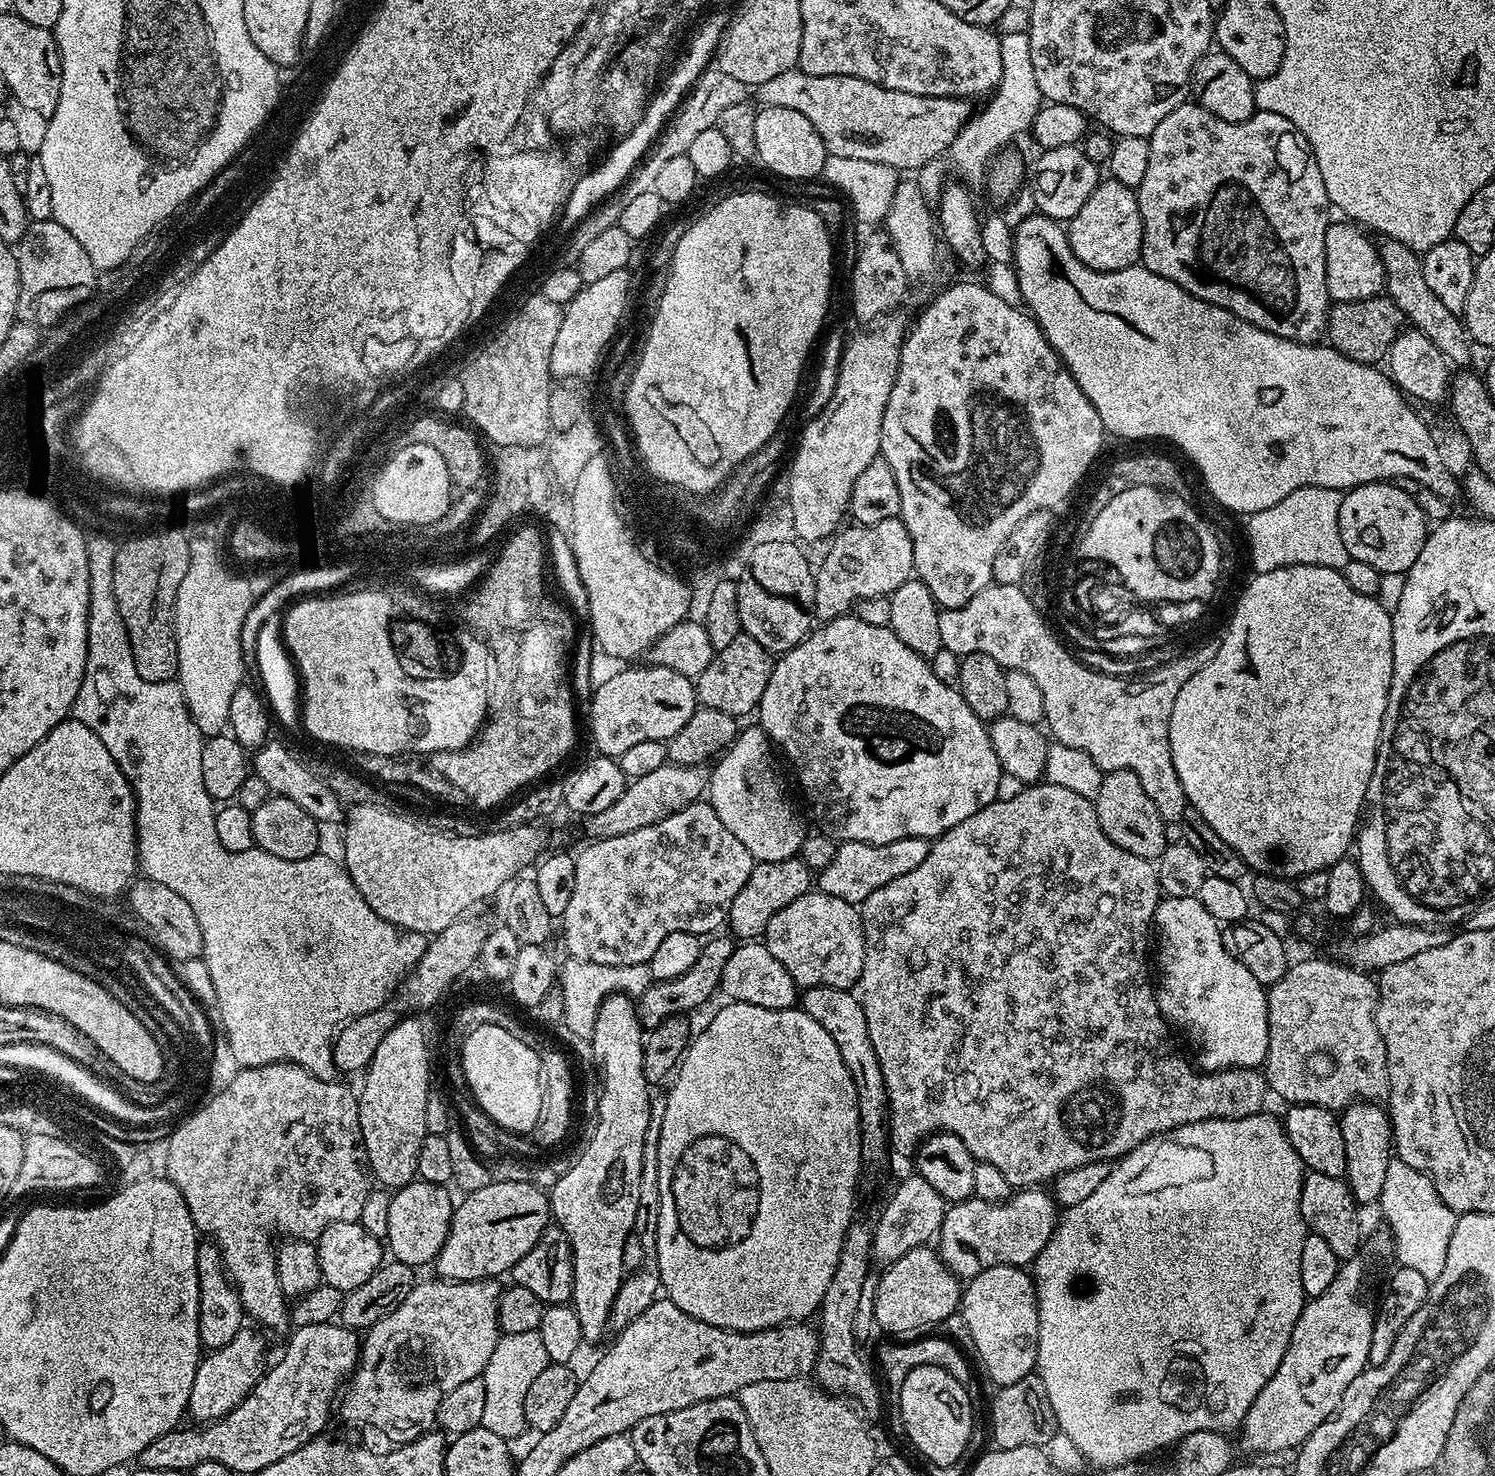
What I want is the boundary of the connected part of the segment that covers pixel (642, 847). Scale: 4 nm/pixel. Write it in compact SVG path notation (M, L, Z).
M707 802L690 804L685 809L670 814L668 818L663 818L656 825L644 826L640 830L633 830L628 834L622 834L620 837L593 839L585 844L586 846L581 852L575 853L574 890L570 893L570 903L566 906L562 917L564 948L568 951L567 955L571 959L598 962L606 966L647 964L648 959L654 954L654 950L658 950L662 938L666 938L666 934L693 932L695 936L704 938L715 933L719 929L716 927L719 924L721 927L727 921L730 906L734 902L734 898L738 898L738 890L742 890L742 886L746 886L754 863L750 850L746 850L746 846L742 846L742 842L738 842L738 838L734 838L734 834L730 834L730 830L726 830L722 818L718 818L718 814L713 810L712 805Z

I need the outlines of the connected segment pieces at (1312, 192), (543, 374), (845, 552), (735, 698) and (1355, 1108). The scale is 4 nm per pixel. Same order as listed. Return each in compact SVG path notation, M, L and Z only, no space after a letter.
M1195 102L1179 104L1148 137L1150 142L1150 162L1136 192L1136 201L1140 207L1142 218L1142 250L1140 259L1143 267L1154 274L1162 274L1162 278L1170 278L1182 290L1194 294L1194 298L1202 298L1214 306L1224 308L1230 314L1258 326L1275 336L1287 340L1296 340L1299 344L1310 344L1319 341L1325 335L1328 326L1328 310L1330 301L1326 290L1326 230L1330 223L1330 205L1326 194L1326 182L1322 182L1322 170L1318 170L1318 162L1312 156L1312 147L1306 138L1290 122L1290 118L1282 118L1282 114L1256 111L1246 122L1222 122L1222 118L1212 116L1205 108Z
M533 294L504 324L504 329L465 366L460 376L465 394L463 415L468 415L467 423L485 441L493 440L493 445L538 446L541 436L550 433L547 418L548 392L554 377L550 371L550 350L554 350L554 338L558 338L558 326L562 326L564 309L539 294Z
M899 516L873 524L853 523L851 527L841 527L831 537L827 545L828 553L820 568L818 564L814 572L815 615L824 622L845 615L862 600L891 596L894 590L898 590L898 586L902 586L902 582L913 579L914 576L914 546L910 542L910 530L906 530Z
M741 630L738 638L734 638L730 646L719 649L713 655L710 666L694 678L696 699L703 707L722 710L737 718L743 718L747 712L755 713L760 707L766 682L770 682L773 663L773 653L768 652L762 642L754 642L754 638Z
M1357 1102L1343 1109L1338 1116L1340 1129L1342 1130L1342 1142L1346 1145L1346 1174L1343 1179L1347 1181L1348 1188L1353 1198L1360 1206L1376 1204L1382 1194L1382 1186L1386 1183L1386 1166L1394 1158L1394 1145L1392 1142L1392 1121L1388 1119L1388 1113L1379 1103Z

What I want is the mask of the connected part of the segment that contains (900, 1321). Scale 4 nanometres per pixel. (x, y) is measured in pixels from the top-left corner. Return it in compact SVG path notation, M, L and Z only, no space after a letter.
M935 1247L915 1248L902 1258L887 1265L879 1273L877 1298L874 1314L881 1333L912 1332L915 1328L932 1330L935 1324L957 1315L962 1295L962 1284L952 1271L944 1264Z

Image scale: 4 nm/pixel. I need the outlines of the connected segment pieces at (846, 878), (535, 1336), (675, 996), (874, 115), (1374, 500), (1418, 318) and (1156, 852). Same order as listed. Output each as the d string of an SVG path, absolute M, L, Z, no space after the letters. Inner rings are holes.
M917 836L910 838L898 838L898 842L886 842L885 844L867 844L866 842L854 842L846 840L836 845L836 857L830 862L830 866L819 869L819 891L830 894L834 898L842 898L842 902L850 902L854 905L863 904L878 886L886 886L886 882L894 882L894 878L902 878L902 874L910 874L910 870L925 860L930 844Z
M538 1330L521 1334L503 1333L484 1368L483 1382L486 1385L486 1401L481 1425L507 1440L514 1440L514 1437L525 1432L527 1427L525 1422L526 1391L549 1363L551 1360L544 1349Z
M713 935L703 945L698 962L694 962L694 966L690 970L686 970L686 974L669 980L657 980L639 996L640 1022L645 1029L654 1029L671 1016L689 1014L688 1012L694 1011L699 1004L706 1003L712 995L717 995L722 978L722 966L726 966L726 958L730 958L734 947L734 940L731 935L720 935Z
M798 66L782 70L782 74L755 85L754 100L757 105L766 108L786 106L786 110L798 110L798 114L810 118L810 126L818 130L818 138L822 138L824 149L830 156L862 158L862 162L882 162L882 166L897 170L917 170L931 160L943 157L974 112L973 106L968 105L971 103L959 96L906 94L902 90L886 90L874 82L853 76L806 74Z
M1381 482L1349 488L1343 493L1344 501L1338 510L1338 530L1349 557L1367 562L1381 574L1408 573L1418 554L1422 554L1422 546L1430 531L1430 520L1419 508L1415 495L1400 487L1404 486L1396 482Z
M1381 239L1378 247L1384 267L1384 292L1388 299L1394 302L1394 306L1398 306L1398 310L1402 310L1405 321L1415 331L1426 334L1426 338L1430 338L1430 342L1438 346L1449 365L1460 370L1467 369L1471 365L1468 363L1472 360L1473 348L1468 330L1464 327L1461 317L1446 310L1446 305L1434 295L1430 286L1426 286L1426 278L1420 265L1421 257L1410 246L1397 240Z
M1114 770L1104 773L1104 781L1094 797L1098 826L1102 826L1102 834L1114 842L1114 846L1122 846L1122 850L1130 850L1130 854L1138 854L1138 858L1156 862L1167 850L1170 837L1162 814L1158 814L1158 806L1146 795L1142 782L1138 782L1138 774L1130 770Z

